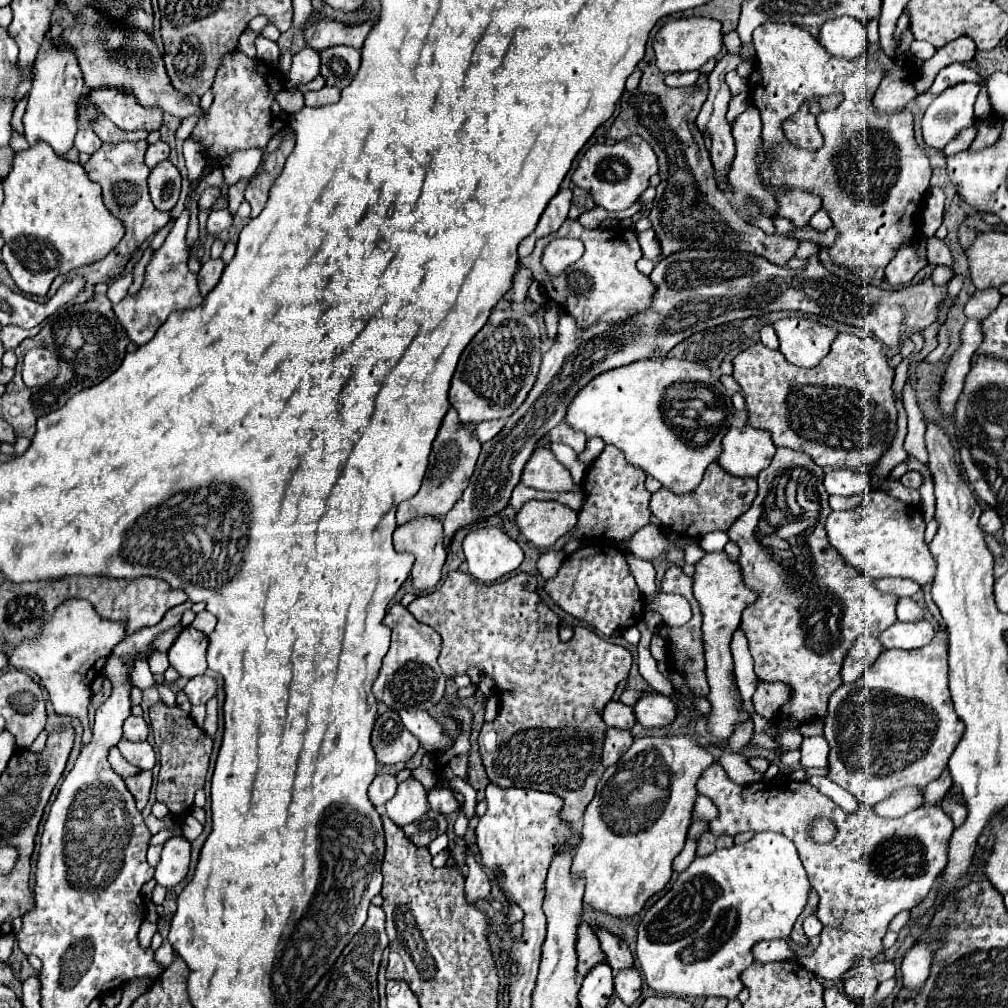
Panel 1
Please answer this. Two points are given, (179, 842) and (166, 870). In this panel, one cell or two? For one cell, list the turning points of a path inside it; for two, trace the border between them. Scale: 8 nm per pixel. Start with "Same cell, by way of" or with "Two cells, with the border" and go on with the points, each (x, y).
Same cell, by way of (168, 855)

